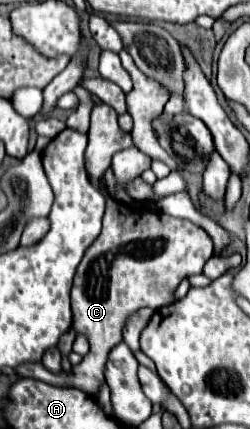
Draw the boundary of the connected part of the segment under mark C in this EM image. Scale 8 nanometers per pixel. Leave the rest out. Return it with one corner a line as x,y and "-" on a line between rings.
107,201
103,229
85,251
71,289
71,309
75,333
87,337
91,349
71,375
53,375
41,363
17,367
21,377
33,377
57,387
77,387
89,395
103,381
103,367
111,347
123,339
127,319
143,307
165,307
173,301
173,291
181,279
201,273
213,255
211,237
187,219
165,215
159,209
137,209
125,203

